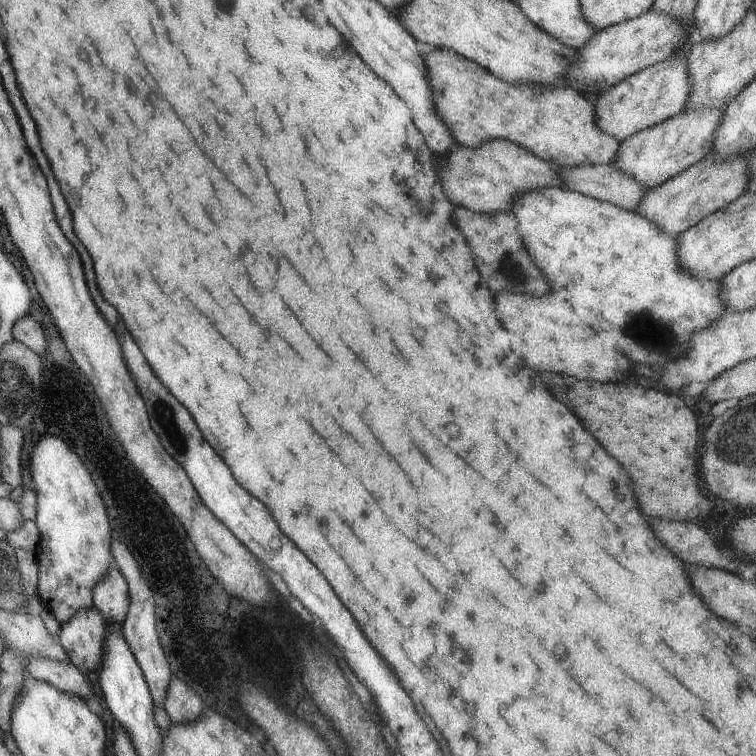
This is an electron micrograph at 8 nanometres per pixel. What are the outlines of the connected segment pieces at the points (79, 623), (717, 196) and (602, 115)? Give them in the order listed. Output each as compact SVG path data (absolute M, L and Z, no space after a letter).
M85 607L76 610L58 628L56 638L69 663L82 668L82 673L100 666L105 625L102 614L95 607Z
M749 149L741 155L726 157L724 161L715 161L712 154L703 157L683 172L676 174L660 185L647 188L638 200L634 212L646 218L661 232L675 238L704 216L727 206L745 192L748 183L746 160L749 155L752 155L753 151L753 149Z
M669 56L625 77L597 95L594 99L594 123L601 132L620 143L628 136L661 124L683 110L689 89L686 59L683 56Z

